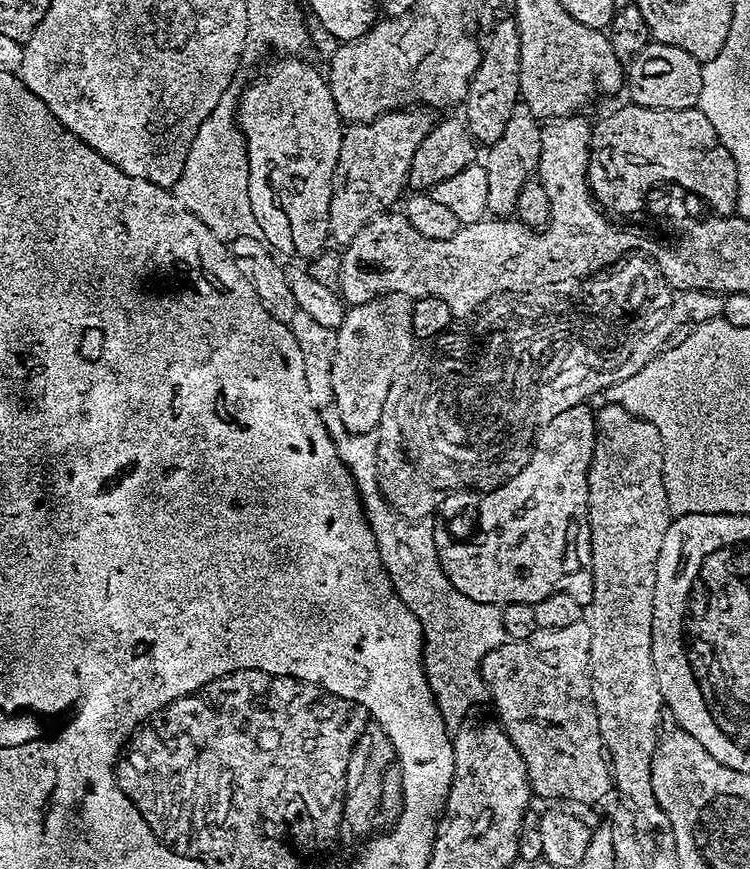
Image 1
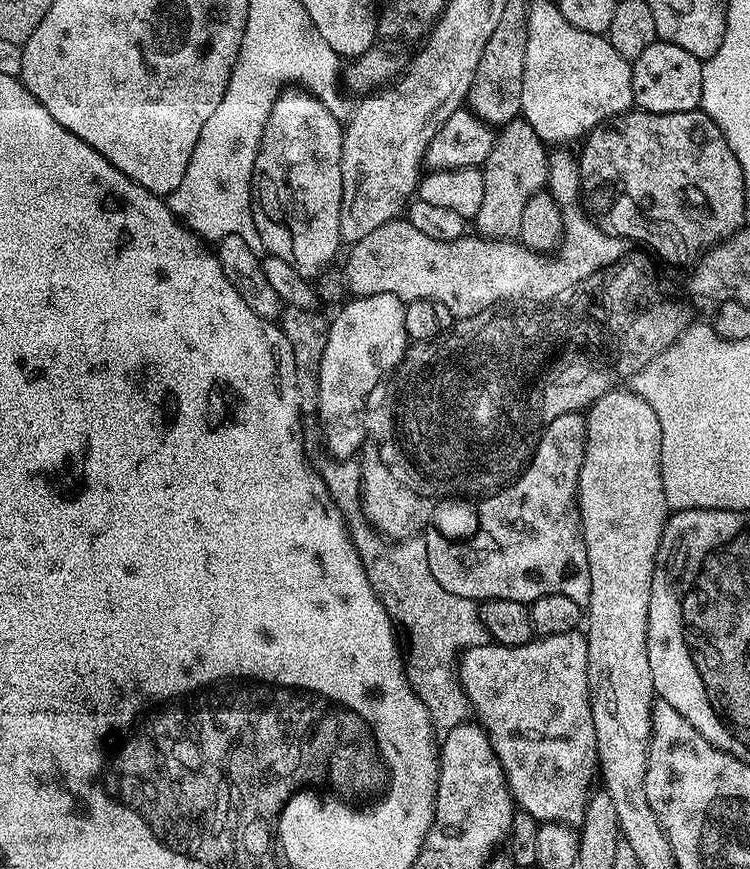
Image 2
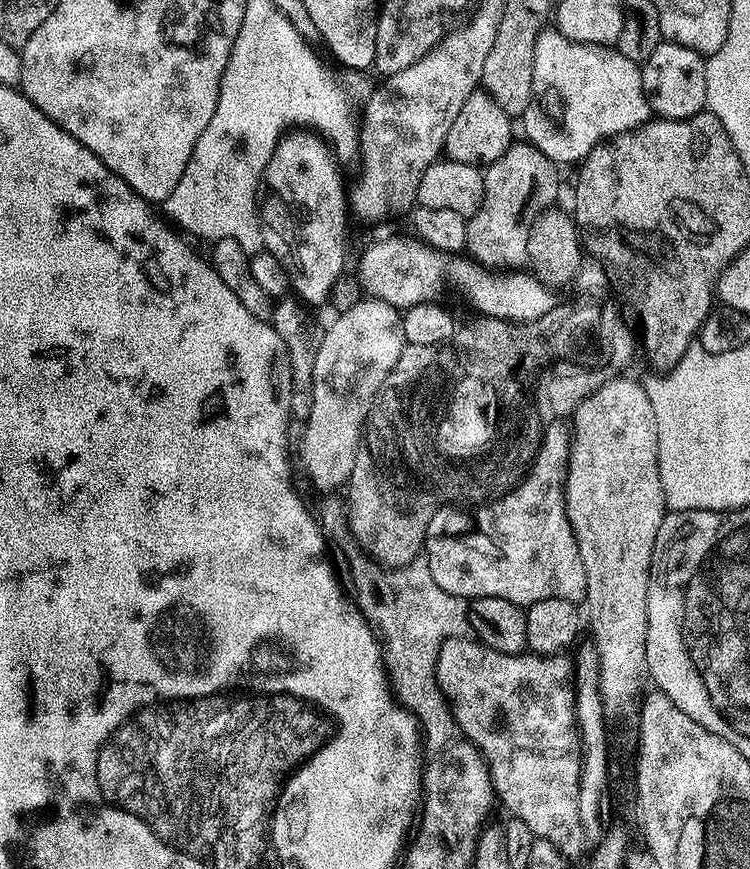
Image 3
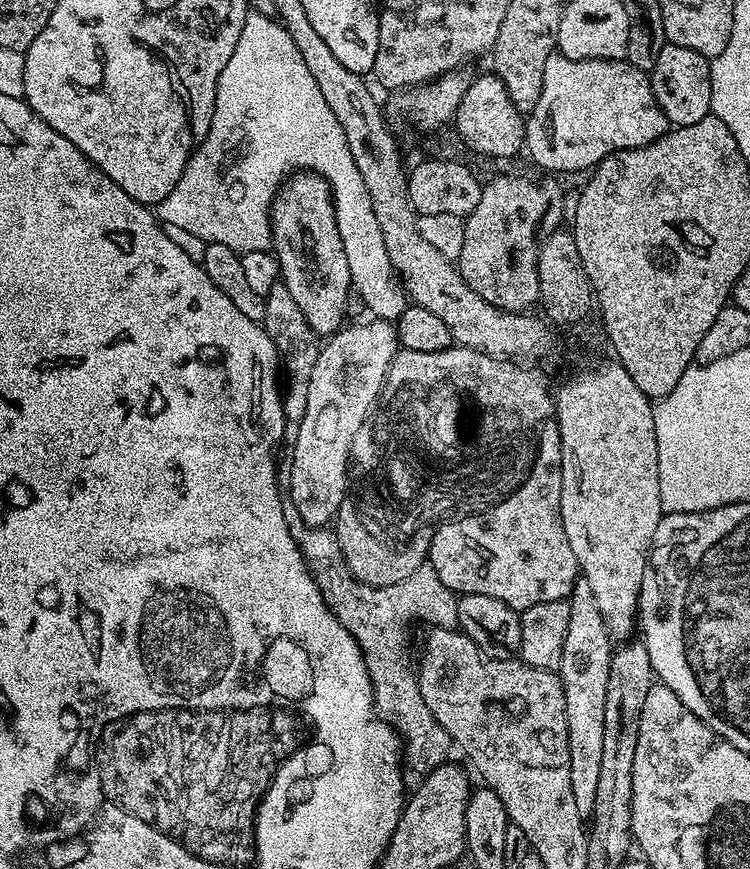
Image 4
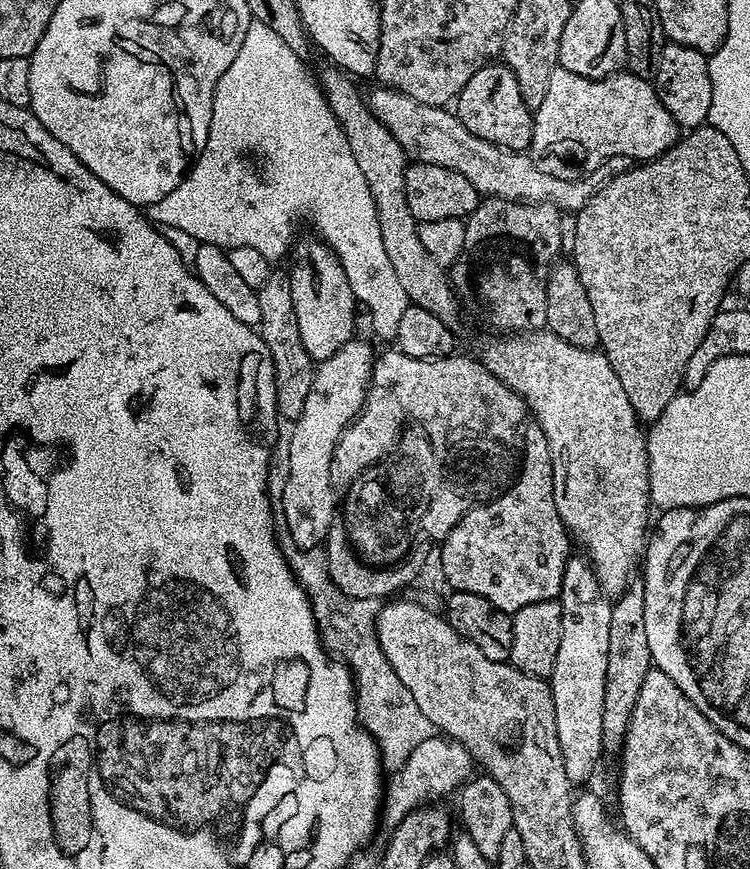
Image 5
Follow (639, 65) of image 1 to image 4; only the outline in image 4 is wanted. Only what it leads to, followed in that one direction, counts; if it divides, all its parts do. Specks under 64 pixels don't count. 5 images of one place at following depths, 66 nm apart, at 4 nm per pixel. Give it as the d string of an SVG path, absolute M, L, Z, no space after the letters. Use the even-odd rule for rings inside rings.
M665 42L662 54L658 54L658 62L654 62L654 70L650 73L654 98L666 114L669 125L681 128L694 126L694 122L702 122L702 118L710 115L710 76L712 65L709 57L698 54L694 50L686 50L686 46L678 46Z

